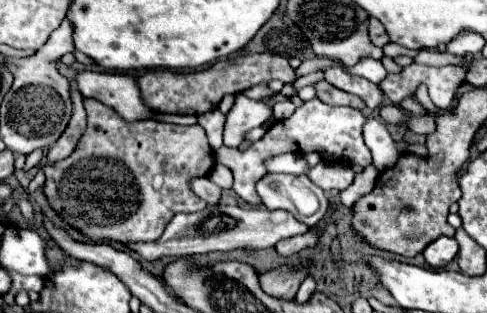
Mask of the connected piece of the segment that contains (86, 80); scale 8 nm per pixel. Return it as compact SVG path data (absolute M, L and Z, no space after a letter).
M80 71L76 75L78 89L84 97L98 99L100 103L116 109L124 121L146 121L154 117L154 111L148 109L140 97L140 89L130 75L106 73L106 71Z

